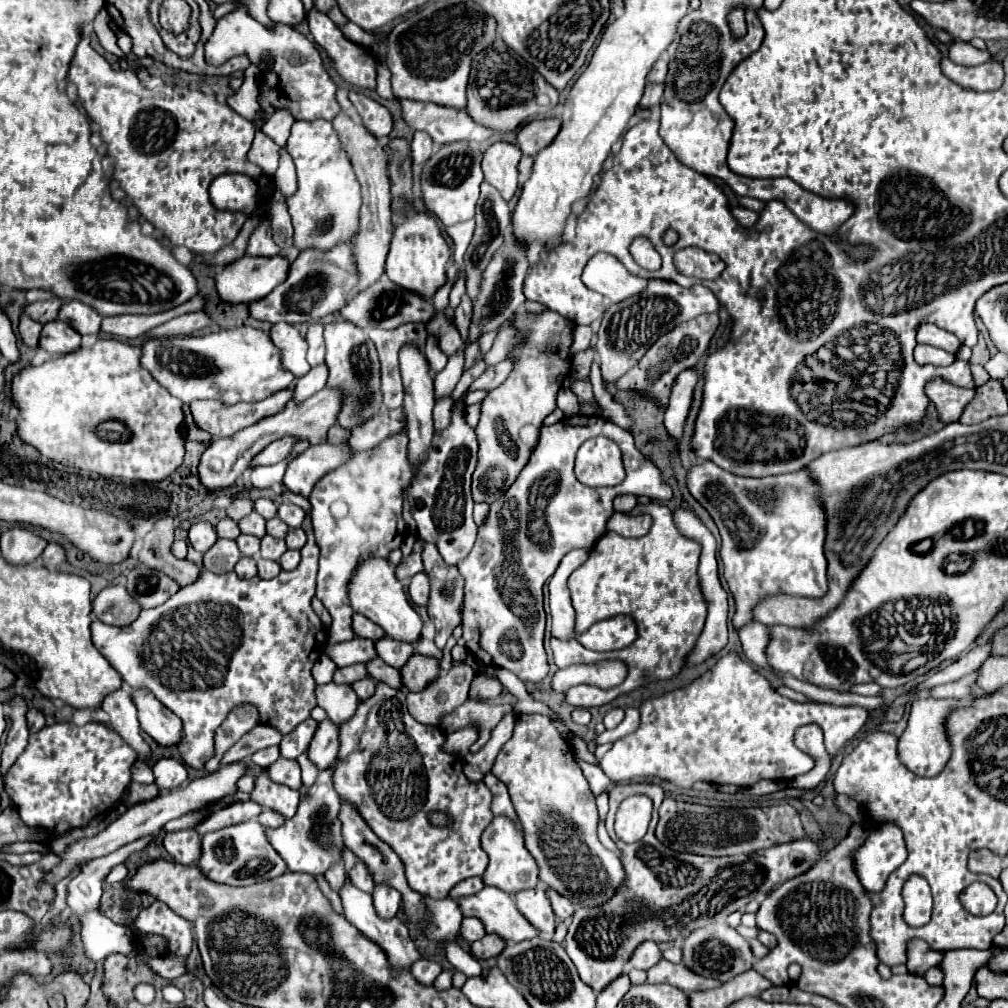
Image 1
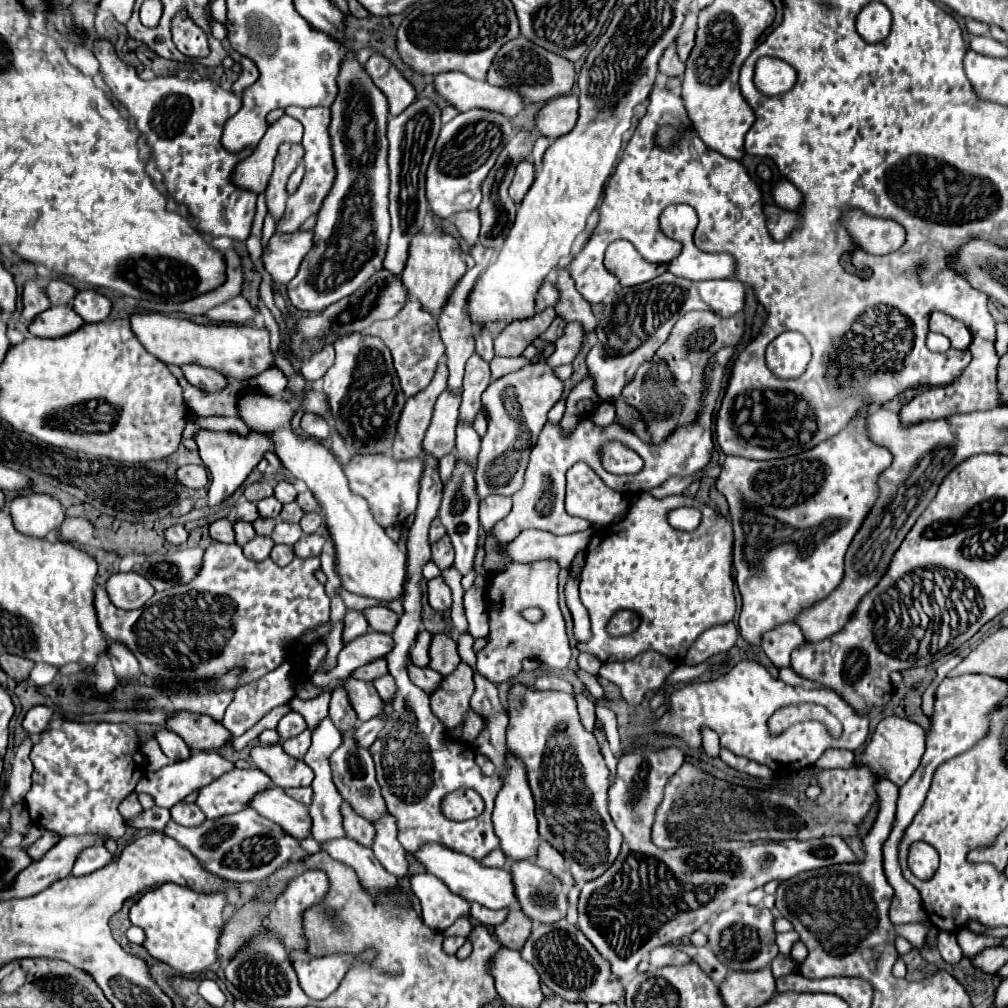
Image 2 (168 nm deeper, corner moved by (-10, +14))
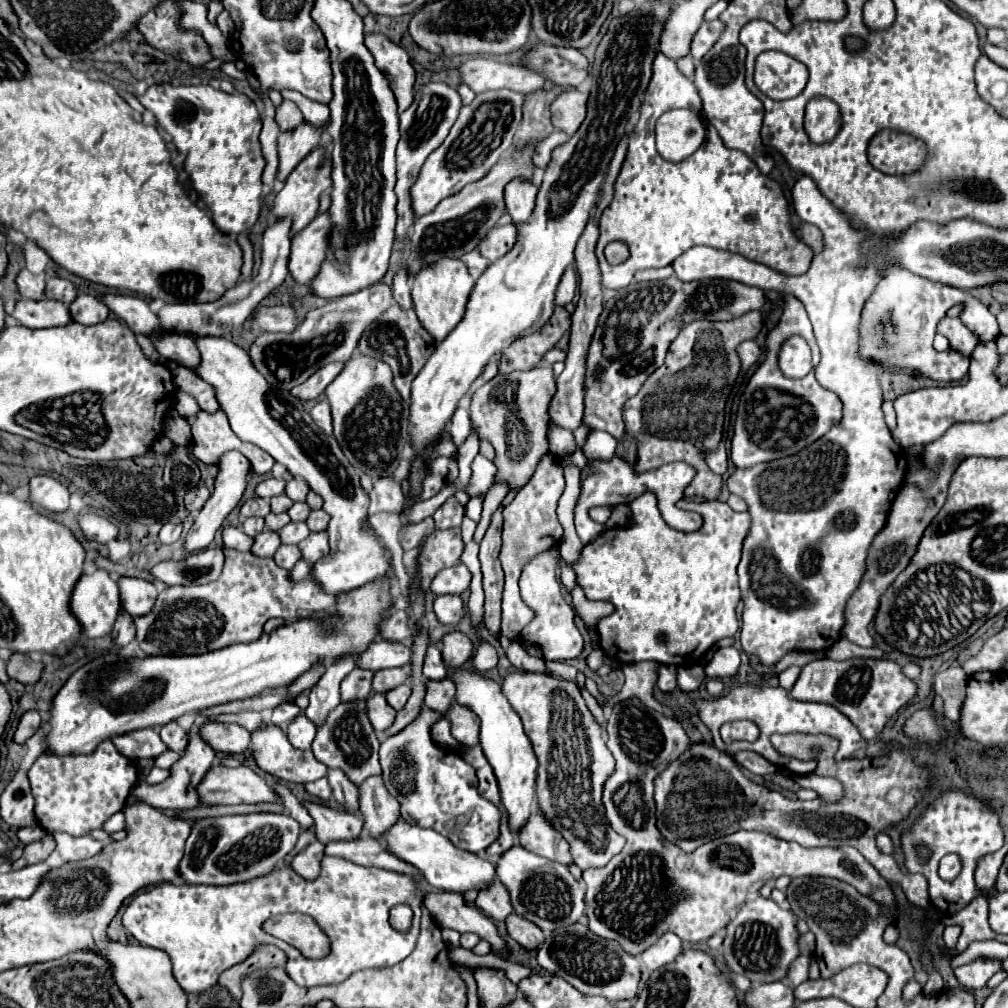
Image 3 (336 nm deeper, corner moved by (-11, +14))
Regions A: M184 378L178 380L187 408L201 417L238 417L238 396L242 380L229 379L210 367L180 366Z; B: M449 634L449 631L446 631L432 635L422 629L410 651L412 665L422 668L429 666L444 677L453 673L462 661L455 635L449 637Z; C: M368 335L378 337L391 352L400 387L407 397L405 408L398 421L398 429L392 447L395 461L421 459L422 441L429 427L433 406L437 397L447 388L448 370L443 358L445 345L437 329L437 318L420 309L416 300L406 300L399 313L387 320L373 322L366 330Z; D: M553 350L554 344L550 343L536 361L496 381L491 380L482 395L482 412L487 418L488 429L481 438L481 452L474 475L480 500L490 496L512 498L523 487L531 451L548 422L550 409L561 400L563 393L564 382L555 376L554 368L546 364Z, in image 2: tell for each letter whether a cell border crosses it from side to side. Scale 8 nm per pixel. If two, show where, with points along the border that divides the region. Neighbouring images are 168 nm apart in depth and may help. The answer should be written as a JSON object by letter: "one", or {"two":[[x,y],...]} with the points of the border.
{"A":{"two":[[184,378],[203,390],[208,391],[223,388],[229,379]]},"B":{"two":[[433,635],[429,646],[428,665]]},"C":{"two":[[442,361],[436,365],[429,383],[407,398]]},"D":"one"}

